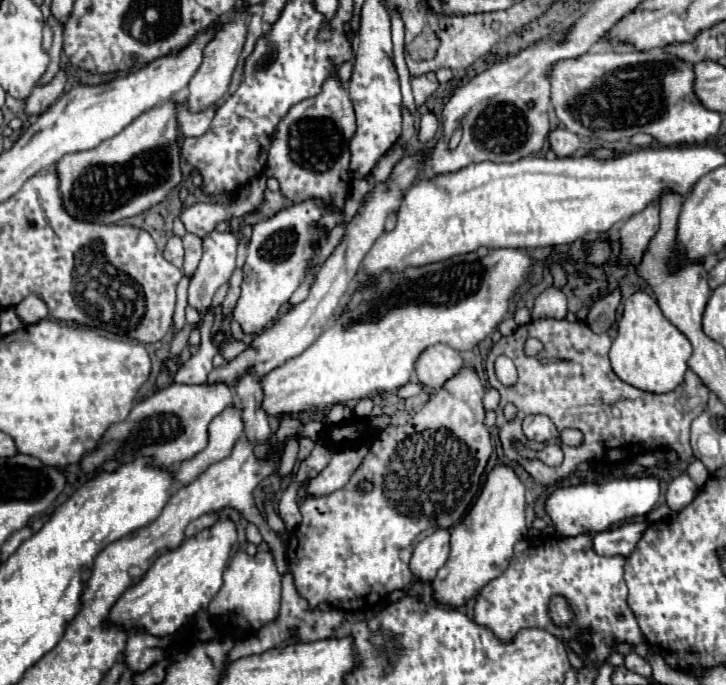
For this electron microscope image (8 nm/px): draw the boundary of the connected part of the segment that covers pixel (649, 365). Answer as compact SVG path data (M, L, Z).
M636 292L626 300L624 314L618 324L618 336L610 350L612 370L620 380L638 390L654 394L672 392L684 380L690 354L692 346L688 338L664 318L654 298L650 298L646 292Z

